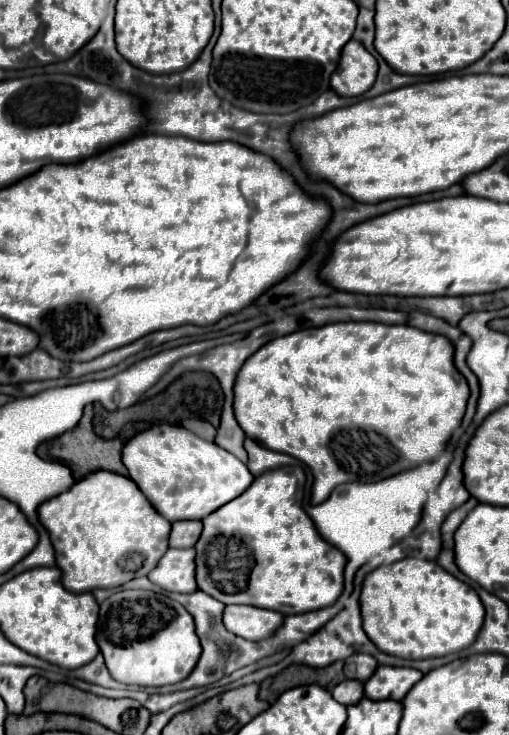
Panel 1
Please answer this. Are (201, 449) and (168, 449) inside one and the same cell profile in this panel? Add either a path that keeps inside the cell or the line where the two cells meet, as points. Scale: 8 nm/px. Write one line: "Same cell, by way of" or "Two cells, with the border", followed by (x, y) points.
Same cell, by way of (182, 454)

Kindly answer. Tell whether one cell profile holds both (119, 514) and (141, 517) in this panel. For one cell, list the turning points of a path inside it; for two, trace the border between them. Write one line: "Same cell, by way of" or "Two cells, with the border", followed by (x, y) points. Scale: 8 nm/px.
Same cell, by way of (130, 515)

